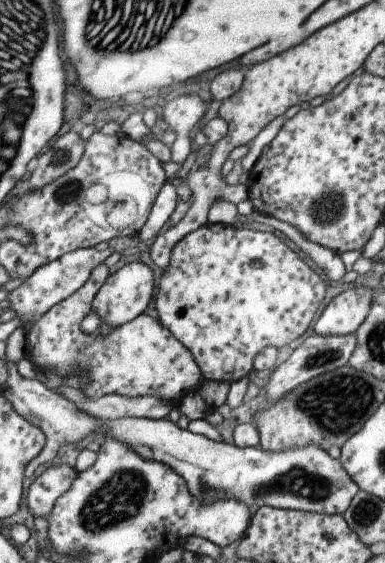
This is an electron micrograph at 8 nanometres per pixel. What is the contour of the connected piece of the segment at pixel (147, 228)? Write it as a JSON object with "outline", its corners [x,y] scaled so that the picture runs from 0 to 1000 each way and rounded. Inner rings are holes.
{"outline":[[[426,323],[416,330],[390,378],[374,400],[353,416],[364,426],[374,428],[379,425],[384,428],[384,425],[395,425],[426,403],[426,396],[436,393],[436,385],[442,385],[442,378],[452,375],[452,366],[457,364],[460,350],[452,336],[455,325]]]}

